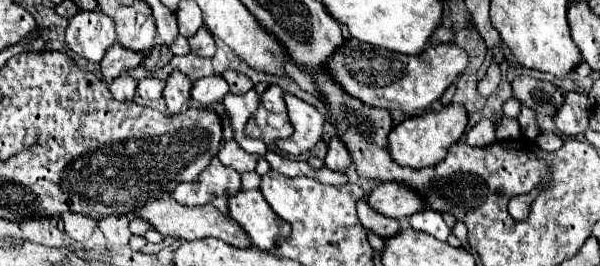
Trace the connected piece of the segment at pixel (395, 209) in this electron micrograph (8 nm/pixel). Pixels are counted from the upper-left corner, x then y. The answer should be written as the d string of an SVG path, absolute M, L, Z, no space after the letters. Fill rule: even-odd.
M396 182L378 184L376 188L372 188L368 192L366 202L378 214L384 214L394 220L404 220L404 218L412 216L416 210L424 208L424 200L420 196L416 196L416 192L412 192L406 186L400 186Z

